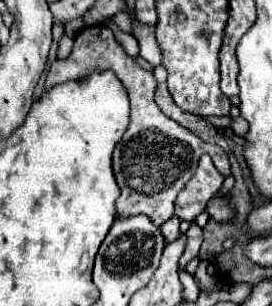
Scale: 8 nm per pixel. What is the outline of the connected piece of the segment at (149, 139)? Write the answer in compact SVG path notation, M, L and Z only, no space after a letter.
M104 24L88 26L76 34L70 56L64 60L56 60L50 66L46 88L52 88L54 84L60 84L66 80L80 80L88 76L92 70L114 70L114 74L122 80L130 96L130 126L112 156L114 176L122 190L120 198L116 200L116 212L118 216L146 214L148 218L152 218L156 226L160 226L174 216L176 196L184 190L186 182L194 176L200 156L210 152L214 146L206 144L188 128L168 118L156 106L154 92L158 82L154 74L152 71L140 68L136 60L124 52L122 44L114 38L112 30L106 28Z

